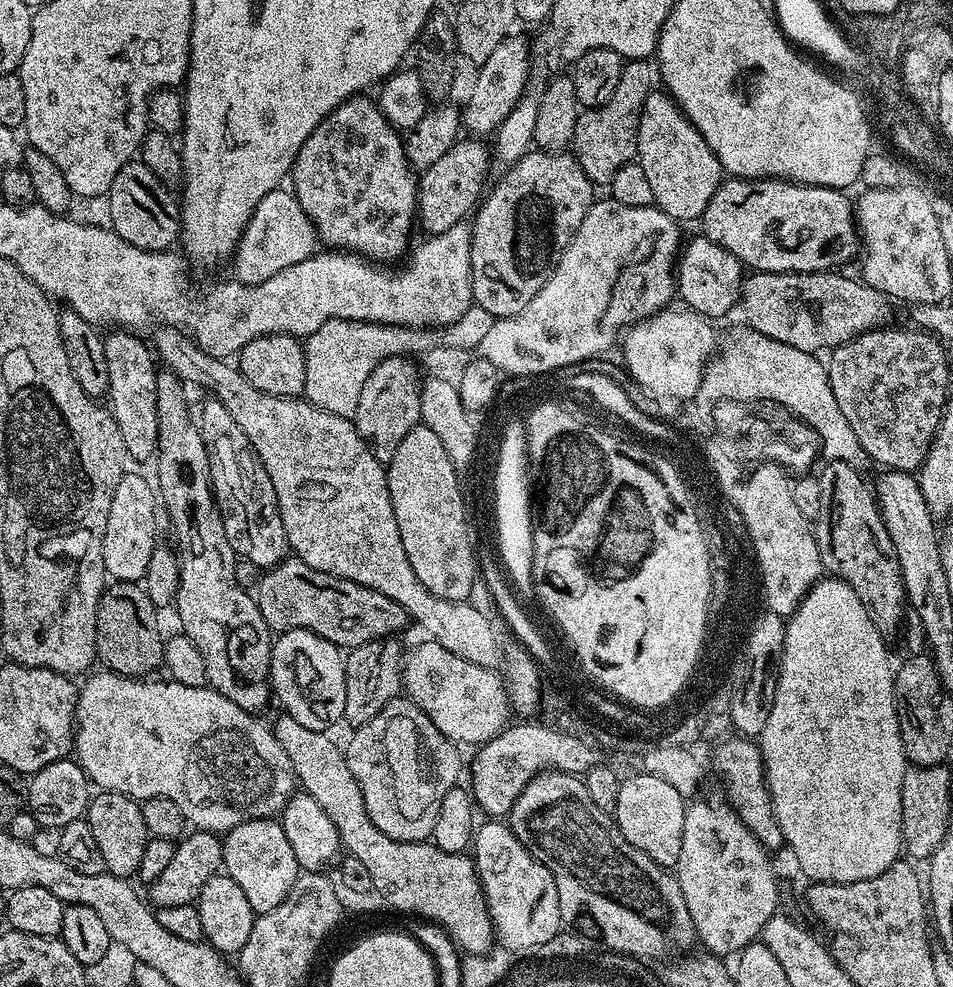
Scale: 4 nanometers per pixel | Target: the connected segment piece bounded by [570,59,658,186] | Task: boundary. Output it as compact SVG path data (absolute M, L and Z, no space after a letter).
M651 59L627 61L614 94L610 94L610 98L606 98L602 106L581 111L574 126L570 151L593 185L611 185L614 174L618 174L622 166L636 160L638 122L642 118L642 106L646 106L646 98L654 91L657 80L658 72Z

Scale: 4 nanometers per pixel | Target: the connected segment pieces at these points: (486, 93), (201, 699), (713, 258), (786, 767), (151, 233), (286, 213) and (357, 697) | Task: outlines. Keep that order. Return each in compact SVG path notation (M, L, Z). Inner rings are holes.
M515 38L503 40L494 50L494 54L490 54L490 58L479 65L477 72L480 73L472 84L472 93L469 94L468 101L462 104L463 127L467 131L469 128L473 137L491 137L506 118L506 114L510 114L510 110L514 110L514 106L522 98L524 89L528 87L531 70L529 45Z
M100 670L97 676L91 676L89 675L83 681L83 683L85 682L84 688L82 684L76 697L74 756L80 767L88 775L89 781L97 789L105 792L126 794L131 800L137 802L143 802L150 798L170 798L174 802L178 802L178 810L182 810L185 821L193 829L215 834L223 834L230 831L234 826L242 826L242 822L279 817L283 813L285 806L288 805L288 800L297 791L298 781L294 770L290 766L290 758L286 758L286 750L278 742L275 734L272 733L271 727L267 723L263 724L260 718L257 718L253 713L234 706L234 702L230 702L230 698L218 694L211 686L202 688L198 686L182 686L182 682L171 678L163 678L164 680L148 678L143 680L131 676L119 676L117 672L107 670Z
M703 234L683 245L676 266L676 290L685 309L705 318L724 316L740 303L740 289L744 286L746 269L730 250L718 246Z
M822 578L809 590L797 607L793 616L787 617L784 630L784 648L780 652L780 662L776 673L776 689L774 702L770 706L770 718L766 718L766 726L762 726L762 734L758 737L760 757L764 763L764 782L768 785L768 793L772 799L772 813L776 816L778 826L782 826L784 843L790 849L796 864L812 882L825 884L845 884L846 882L862 882L862 878L874 878L874 874L882 874L891 864L901 859L904 846L902 834L902 778L909 768L908 759L902 746L902 734L896 709L896 673L894 663L888 657L885 637L870 622L870 614L866 614L866 606L846 586L846 582L835 578Z
M133 162L122 166L106 194L108 220L112 231L130 246L138 246L147 252L162 252L173 247L181 239L181 205L172 197L173 189L163 184L144 164Z
M287 187L275 188L266 194L266 198L262 198L262 202L258 202L238 242L234 257L235 279L241 284L266 282L266 278L274 278L278 270L286 270L286 266L294 266L294 262L310 258L317 248L316 227L310 222L306 210L302 210L296 195Z
M394 638L375 640L347 653L344 664L346 701L343 721L353 729L360 728L401 693L404 649L397 642Z

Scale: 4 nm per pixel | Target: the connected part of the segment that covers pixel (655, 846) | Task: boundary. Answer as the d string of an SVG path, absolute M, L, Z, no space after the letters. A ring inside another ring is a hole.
M647 774L632 776L621 783L618 790L618 806L614 819L618 830L622 830L622 838L634 846L634 850L642 850L646 858L653 860L665 870L675 869L678 854L682 850L682 826L684 825L685 797L674 790L669 783Z

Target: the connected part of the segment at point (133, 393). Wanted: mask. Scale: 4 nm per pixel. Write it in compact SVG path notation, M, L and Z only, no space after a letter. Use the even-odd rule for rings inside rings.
M135 331L109 332L112 333L104 336L106 370L110 370L106 400L110 405L114 422L118 422L118 434L122 434L122 442L126 442L129 457L133 461L148 459L151 461L157 455L158 446L158 398L156 397L158 360L153 349L136 337Z

